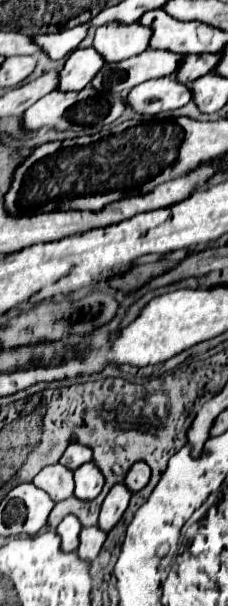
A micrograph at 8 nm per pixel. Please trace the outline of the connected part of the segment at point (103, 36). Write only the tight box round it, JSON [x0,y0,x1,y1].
[93,22,151,62]

